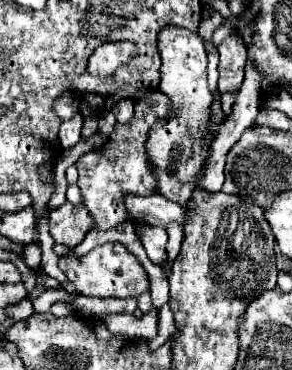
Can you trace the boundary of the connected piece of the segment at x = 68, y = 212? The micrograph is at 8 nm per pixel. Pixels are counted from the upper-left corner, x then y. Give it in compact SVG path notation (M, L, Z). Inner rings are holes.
M63 203L59 209L51 211L49 225L51 225L51 237L55 239L55 243L75 247L95 227L95 219L87 211L87 207Z

